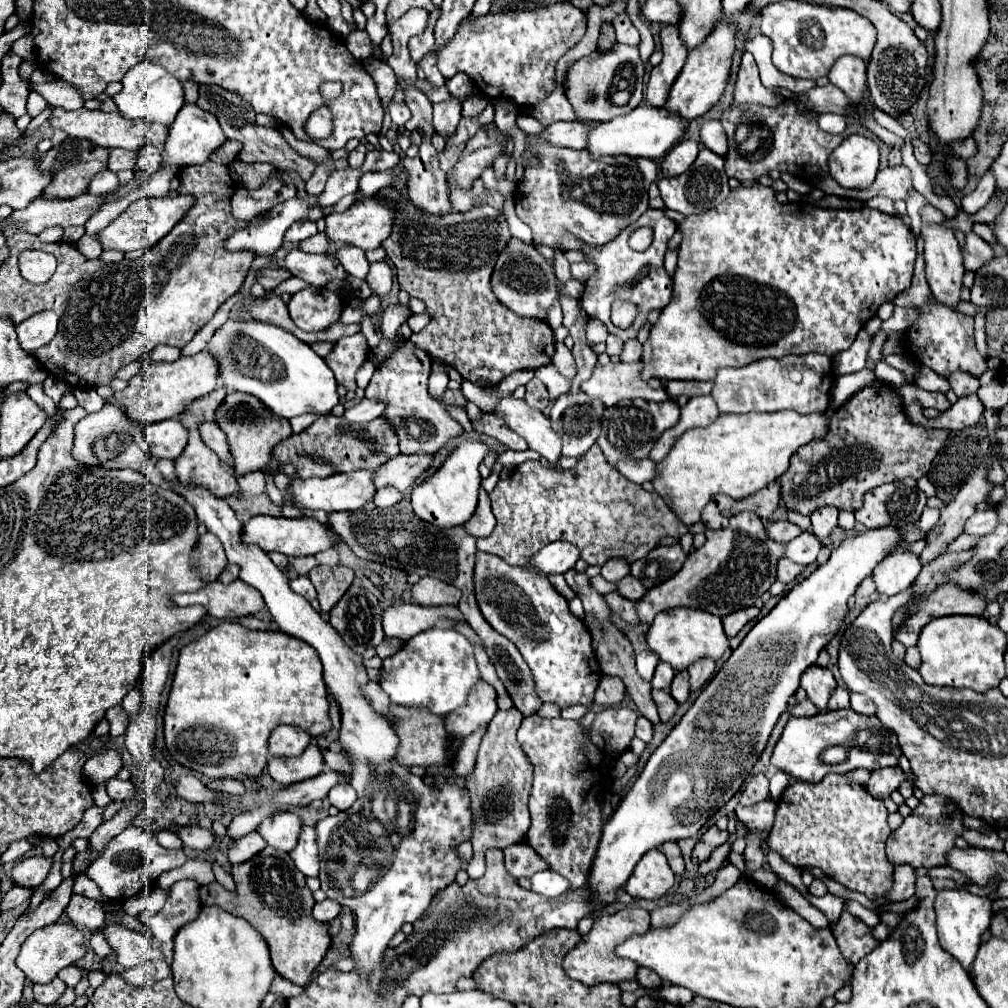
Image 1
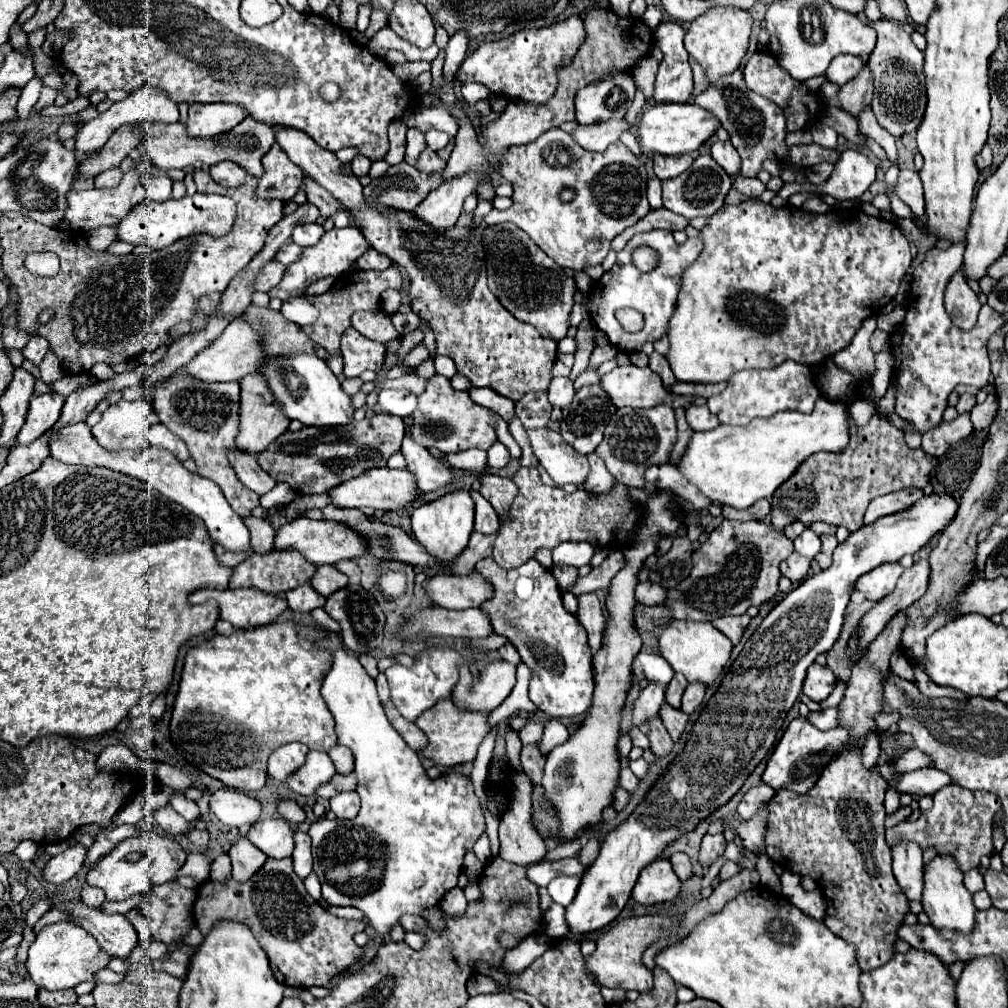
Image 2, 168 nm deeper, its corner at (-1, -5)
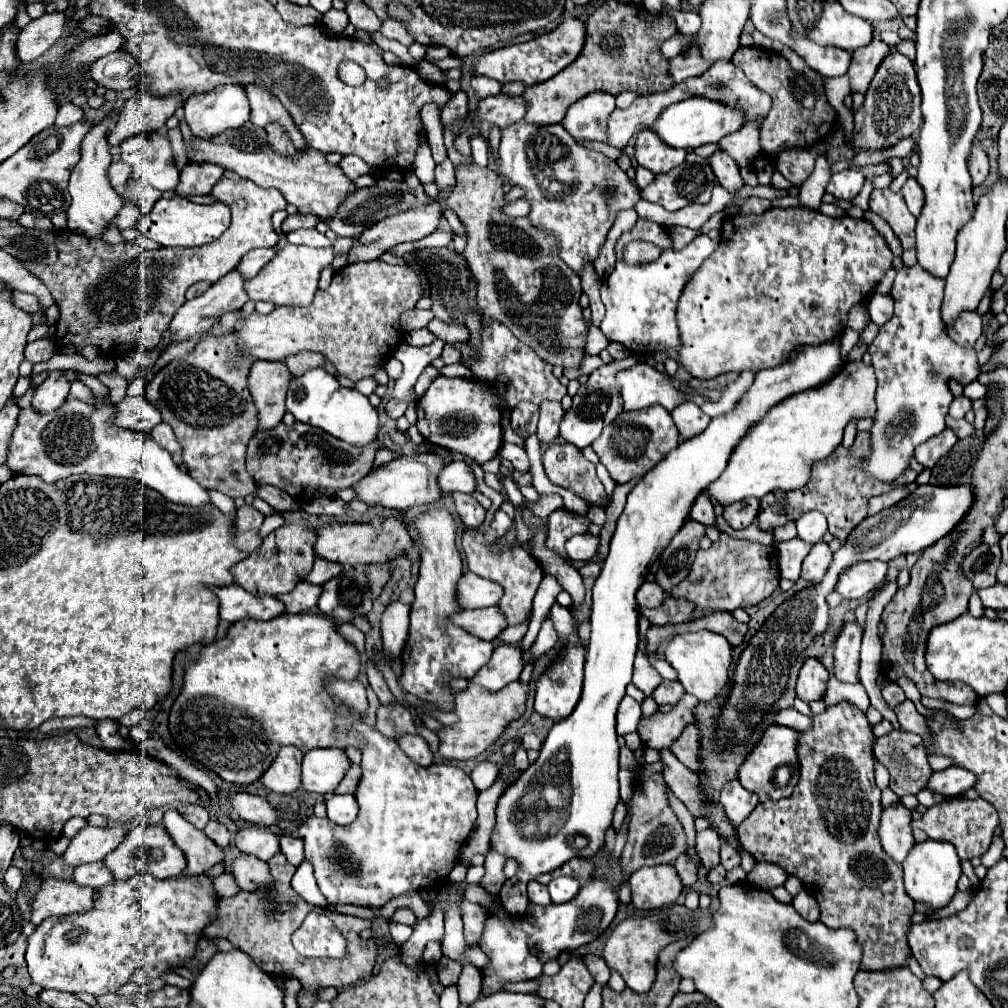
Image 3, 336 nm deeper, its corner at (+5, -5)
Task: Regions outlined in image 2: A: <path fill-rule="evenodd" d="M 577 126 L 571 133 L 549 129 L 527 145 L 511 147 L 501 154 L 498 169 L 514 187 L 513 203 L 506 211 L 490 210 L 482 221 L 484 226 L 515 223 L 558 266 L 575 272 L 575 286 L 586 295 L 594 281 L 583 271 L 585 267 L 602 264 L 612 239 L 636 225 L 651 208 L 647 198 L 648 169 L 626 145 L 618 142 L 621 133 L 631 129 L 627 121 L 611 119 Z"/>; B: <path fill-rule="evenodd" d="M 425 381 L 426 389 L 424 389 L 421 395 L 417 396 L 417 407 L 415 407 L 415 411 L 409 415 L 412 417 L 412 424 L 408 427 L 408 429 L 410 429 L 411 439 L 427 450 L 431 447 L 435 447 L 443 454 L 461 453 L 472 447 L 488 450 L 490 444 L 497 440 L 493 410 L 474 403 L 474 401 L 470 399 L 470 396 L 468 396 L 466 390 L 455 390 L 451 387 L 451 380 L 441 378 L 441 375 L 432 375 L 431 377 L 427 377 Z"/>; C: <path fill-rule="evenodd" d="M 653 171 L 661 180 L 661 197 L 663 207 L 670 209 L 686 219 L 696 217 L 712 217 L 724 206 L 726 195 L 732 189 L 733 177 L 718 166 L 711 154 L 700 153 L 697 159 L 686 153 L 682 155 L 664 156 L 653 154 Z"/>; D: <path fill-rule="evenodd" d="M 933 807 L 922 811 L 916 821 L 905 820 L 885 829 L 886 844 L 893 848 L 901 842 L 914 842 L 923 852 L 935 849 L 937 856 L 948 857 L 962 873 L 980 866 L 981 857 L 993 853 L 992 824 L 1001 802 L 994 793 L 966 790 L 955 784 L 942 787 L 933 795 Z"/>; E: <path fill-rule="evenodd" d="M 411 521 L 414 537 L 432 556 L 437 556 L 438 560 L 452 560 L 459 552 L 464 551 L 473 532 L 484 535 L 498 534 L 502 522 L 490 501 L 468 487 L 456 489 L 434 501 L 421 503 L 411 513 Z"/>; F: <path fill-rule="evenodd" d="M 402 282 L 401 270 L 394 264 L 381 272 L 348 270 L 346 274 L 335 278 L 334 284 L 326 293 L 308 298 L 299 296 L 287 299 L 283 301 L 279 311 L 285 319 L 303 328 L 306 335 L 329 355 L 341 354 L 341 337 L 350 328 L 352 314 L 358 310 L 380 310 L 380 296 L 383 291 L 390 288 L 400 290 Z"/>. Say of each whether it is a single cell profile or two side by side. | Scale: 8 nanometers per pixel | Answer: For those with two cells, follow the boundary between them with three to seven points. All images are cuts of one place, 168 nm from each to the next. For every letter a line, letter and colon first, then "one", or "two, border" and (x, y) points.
A: two, border (569, 133), (570, 137), (579, 146), (592, 151), (604, 150), (612, 142), (617, 142)
B: one
C: two, border (695, 159), (680, 174), (661, 180)
D: one
E: two, border (471, 489), (469, 495), (474, 505), (473, 531)
F: two, border (306, 298), (319, 310), (319, 316), (316, 322), (302, 327)

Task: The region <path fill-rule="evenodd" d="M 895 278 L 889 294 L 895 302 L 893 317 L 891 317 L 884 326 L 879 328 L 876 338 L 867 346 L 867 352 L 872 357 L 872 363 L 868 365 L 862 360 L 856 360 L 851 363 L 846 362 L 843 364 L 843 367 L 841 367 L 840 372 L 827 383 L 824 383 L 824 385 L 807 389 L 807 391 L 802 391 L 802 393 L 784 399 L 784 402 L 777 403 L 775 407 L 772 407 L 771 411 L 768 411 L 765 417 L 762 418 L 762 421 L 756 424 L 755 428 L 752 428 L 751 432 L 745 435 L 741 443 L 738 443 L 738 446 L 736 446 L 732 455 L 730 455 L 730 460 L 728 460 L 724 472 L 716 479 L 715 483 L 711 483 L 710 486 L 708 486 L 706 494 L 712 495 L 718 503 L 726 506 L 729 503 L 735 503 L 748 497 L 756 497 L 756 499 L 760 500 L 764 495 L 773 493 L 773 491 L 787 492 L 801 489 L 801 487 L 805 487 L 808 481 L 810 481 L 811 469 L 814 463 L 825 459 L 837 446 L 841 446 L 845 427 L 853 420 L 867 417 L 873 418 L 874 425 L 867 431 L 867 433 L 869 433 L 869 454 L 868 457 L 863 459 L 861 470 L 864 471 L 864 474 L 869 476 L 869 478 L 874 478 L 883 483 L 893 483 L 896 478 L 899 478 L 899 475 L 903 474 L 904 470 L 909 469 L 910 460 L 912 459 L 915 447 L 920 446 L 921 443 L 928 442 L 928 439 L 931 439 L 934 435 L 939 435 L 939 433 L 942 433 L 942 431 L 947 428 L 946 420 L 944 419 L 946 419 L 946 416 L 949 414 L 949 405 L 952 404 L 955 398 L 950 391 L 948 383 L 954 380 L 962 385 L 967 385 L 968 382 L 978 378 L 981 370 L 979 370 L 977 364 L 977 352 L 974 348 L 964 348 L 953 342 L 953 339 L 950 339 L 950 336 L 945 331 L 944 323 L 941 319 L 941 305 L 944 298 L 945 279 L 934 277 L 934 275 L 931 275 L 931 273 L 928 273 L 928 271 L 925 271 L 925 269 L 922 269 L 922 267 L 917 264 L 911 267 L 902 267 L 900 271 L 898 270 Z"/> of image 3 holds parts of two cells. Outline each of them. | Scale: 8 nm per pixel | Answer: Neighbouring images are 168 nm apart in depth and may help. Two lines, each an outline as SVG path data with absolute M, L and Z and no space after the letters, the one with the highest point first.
M920 265L902 267L895 276L890 291L895 302L893 317L884 326L879 328L876 338L867 346L867 352L872 357L877 377L875 393L876 414L873 415L873 424L869 433L869 454L861 463L861 470L869 478L883 483L893 483L904 470L909 469L910 460L915 447L928 439L939 435L947 428L946 416L949 414L949 405L955 397L948 386L952 380L967 385L978 378L981 370L977 364L977 352L974 348L964 348L953 342L945 331L941 319L941 305L944 298L945 279L934 277Z
M862 360L843 364L840 372L820 387L807 389L797 395L777 403L771 411L762 418L760 423L745 435L741 443L734 449L727 467L715 483L708 486L706 494L712 495L723 506L735 503L748 497L762 498L773 491L794 491L805 487L810 481L811 469L814 463L828 457L837 446L841 446L845 427L853 420L873 418L876 414L875 393L877 377L872 364L868 365Z

